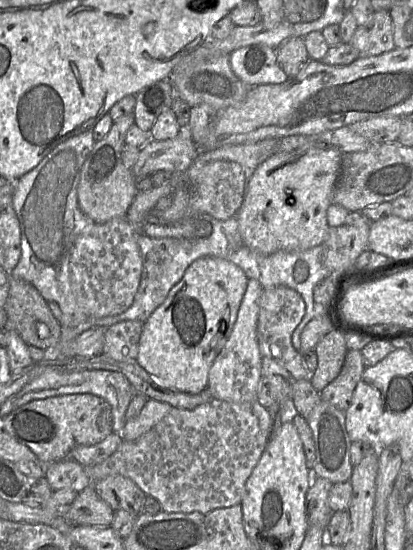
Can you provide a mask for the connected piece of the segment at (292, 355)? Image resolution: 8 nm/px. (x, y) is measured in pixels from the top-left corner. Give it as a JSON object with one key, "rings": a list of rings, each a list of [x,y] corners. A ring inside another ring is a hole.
{"rings":[[[277,286],[264,289],[260,299],[260,311],[257,326],[257,341],[262,357],[273,359],[291,373],[293,381],[309,379],[307,370],[300,351],[292,343],[294,330],[302,321],[306,312],[306,305],[302,296],[286,286]]]}

